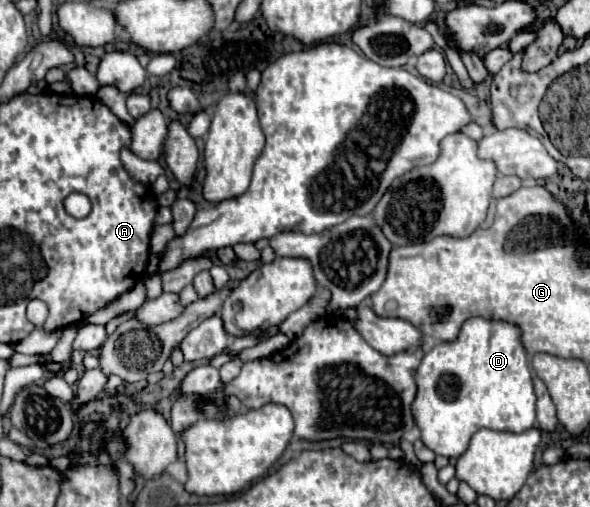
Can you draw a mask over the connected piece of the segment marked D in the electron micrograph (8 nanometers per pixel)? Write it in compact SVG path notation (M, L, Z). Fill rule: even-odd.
M470 318L464 322L460 336L454 342L442 342L424 354L416 370L418 394L412 402L412 416L420 428L420 440L438 456L458 458L470 442L470 436L480 428L502 432L524 432L536 422L536 396L532 390L532 374L526 364L526 350L520 344L520 330L508 322Z

